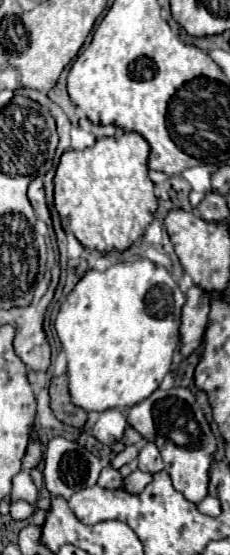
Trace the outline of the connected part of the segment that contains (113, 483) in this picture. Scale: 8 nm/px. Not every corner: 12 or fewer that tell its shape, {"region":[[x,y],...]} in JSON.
{"region":[[111,465],[103,467],[97,485],[119,489],[123,477]]}

